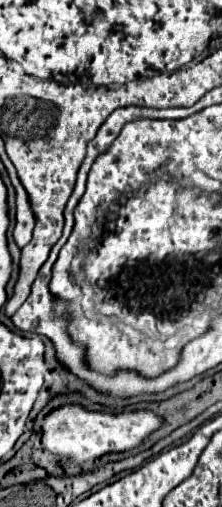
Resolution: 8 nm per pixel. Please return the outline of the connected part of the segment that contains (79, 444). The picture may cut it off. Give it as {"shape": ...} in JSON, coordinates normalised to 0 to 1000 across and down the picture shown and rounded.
{"shape":[[[293,801],[230,813],[194,832],[194,880],[266,903],[302,903],[320,915],[365,915],[437,907],[482,892],[563,892],[626,880],[689,848],[725,840],[725,824],[689,813],[554,813],[554,817],[473,817],[473,813],[392,813],[374,801]]]}

